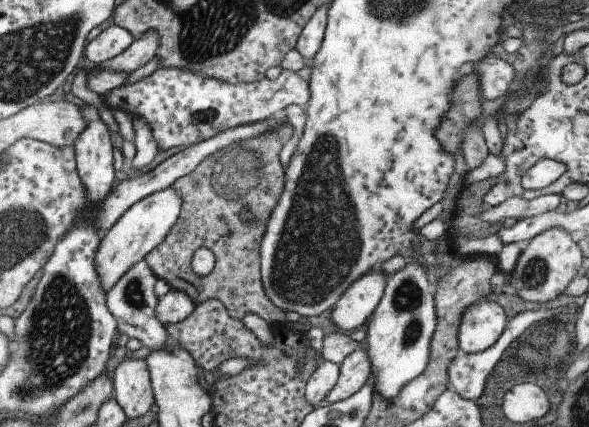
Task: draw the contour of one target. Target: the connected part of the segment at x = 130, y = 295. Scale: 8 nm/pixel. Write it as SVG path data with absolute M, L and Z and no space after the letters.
M143 259L136 263L119 281L106 293L106 304L113 314L119 333L125 333L130 338L138 339L147 349L165 348L166 341L170 339L164 325L156 318L155 308L158 304L154 285L156 275L150 265Z

